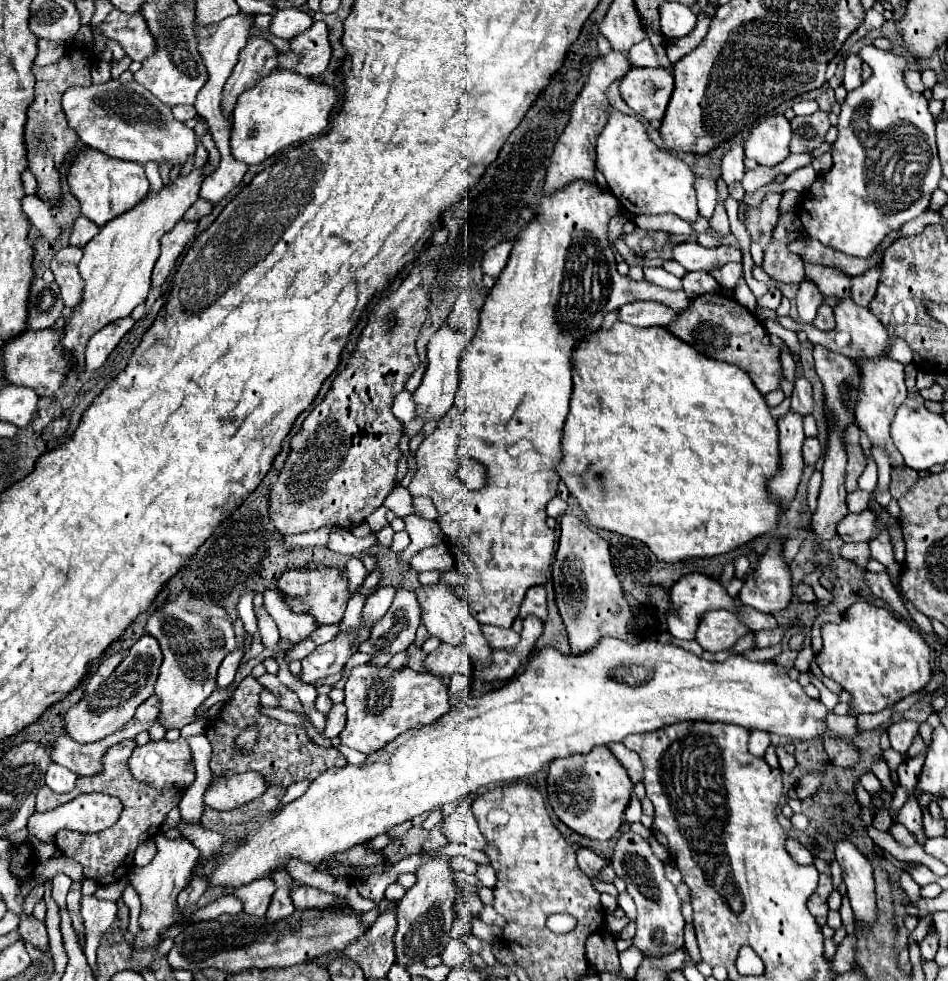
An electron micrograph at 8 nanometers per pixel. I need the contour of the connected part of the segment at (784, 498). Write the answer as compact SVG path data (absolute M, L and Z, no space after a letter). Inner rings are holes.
M789 410L785 416L779 418L779 446L781 446L781 470L779 474L769 482L769 492L773 492L773 498L777 502L783 502L785 506L791 504L801 472L803 472L803 446L805 434L803 434L803 418L801 414Z

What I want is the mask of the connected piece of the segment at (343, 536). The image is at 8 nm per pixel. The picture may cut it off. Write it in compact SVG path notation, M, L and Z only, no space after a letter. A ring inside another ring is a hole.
M333 528L331 534L329 534L329 546L333 552L339 552L339 554L357 554L357 552L363 552L371 546L377 544L377 534L371 532L367 534L365 538L357 538L353 536L349 530L343 530L343 528Z

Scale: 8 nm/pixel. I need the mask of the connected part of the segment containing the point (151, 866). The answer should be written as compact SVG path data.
M157 834L155 836L155 846L157 846L157 856L147 864L147 866L133 866L133 870L129 872L129 882L133 884L133 888L139 892L141 896L141 916L139 916L139 924L143 928L141 934L137 934L135 938L135 946L137 948L145 948L145 946L153 946L159 942L159 934L161 930L173 926L173 924L181 924L181 922L199 922L199 920L211 920L217 918L221 914L237 914L243 910L241 902L233 896L221 896L221 904L209 904L205 908L201 908L201 914L193 914L193 916L181 916L175 914L177 910L177 894L183 890L183 884L189 882L189 874L191 868L195 866L197 858L199 858L199 848L195 848L195 844L185 838L173 838L169 840L165 834Z

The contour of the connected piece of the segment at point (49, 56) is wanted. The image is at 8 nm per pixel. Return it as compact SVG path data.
M39 40L37 46L39 46L39 54L35 58L37 66L45 66L45 64L51 64L51 62L57 62L57 58L61 54L65 54L65 48L61 44L55 44L55 42Z

